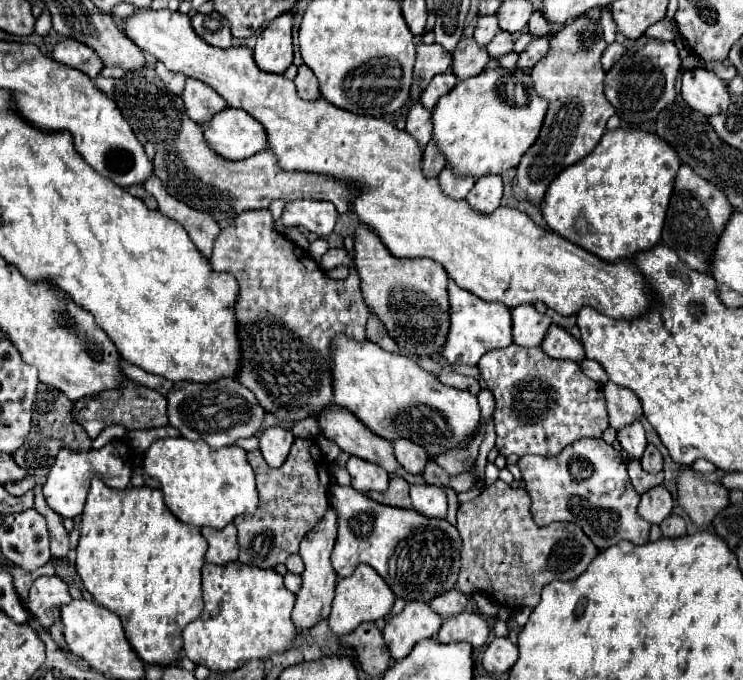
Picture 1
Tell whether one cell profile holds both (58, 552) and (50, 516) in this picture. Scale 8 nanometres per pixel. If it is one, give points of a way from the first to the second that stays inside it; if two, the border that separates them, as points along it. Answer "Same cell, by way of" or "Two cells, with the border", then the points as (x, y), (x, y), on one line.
Same cell, by way of (63, 548)

